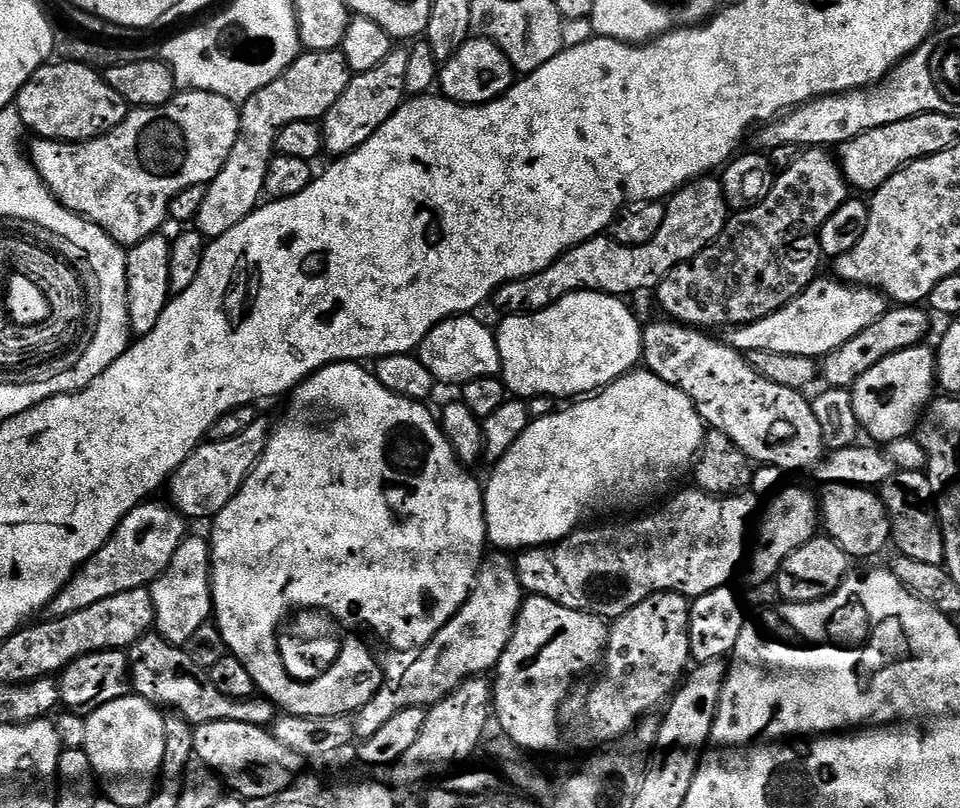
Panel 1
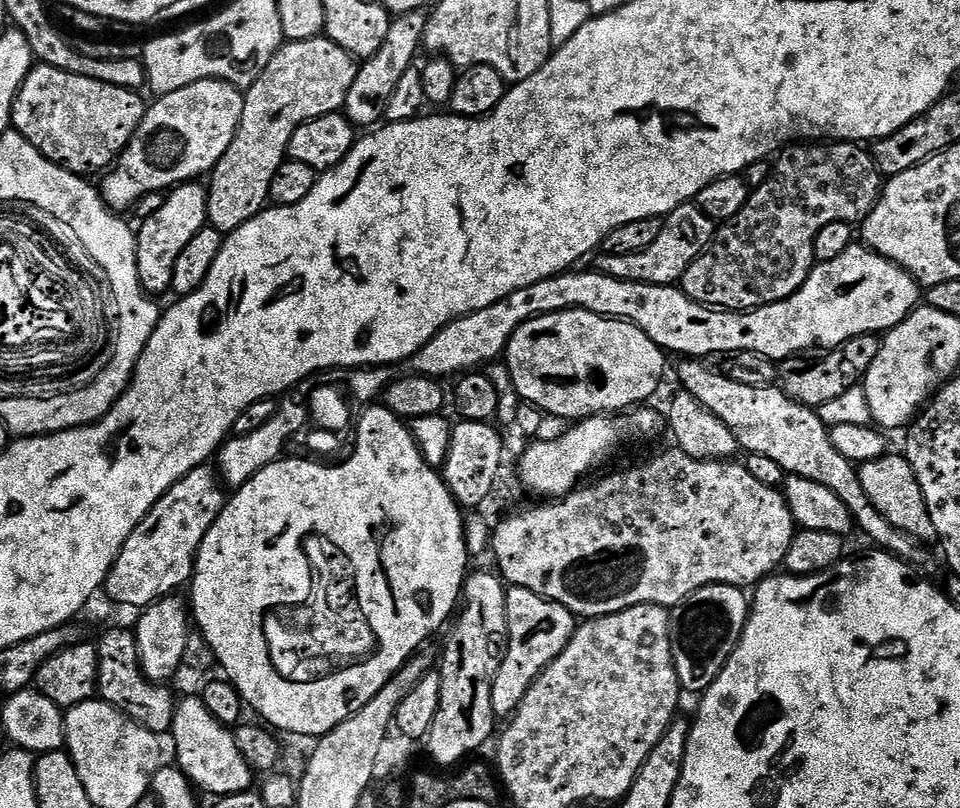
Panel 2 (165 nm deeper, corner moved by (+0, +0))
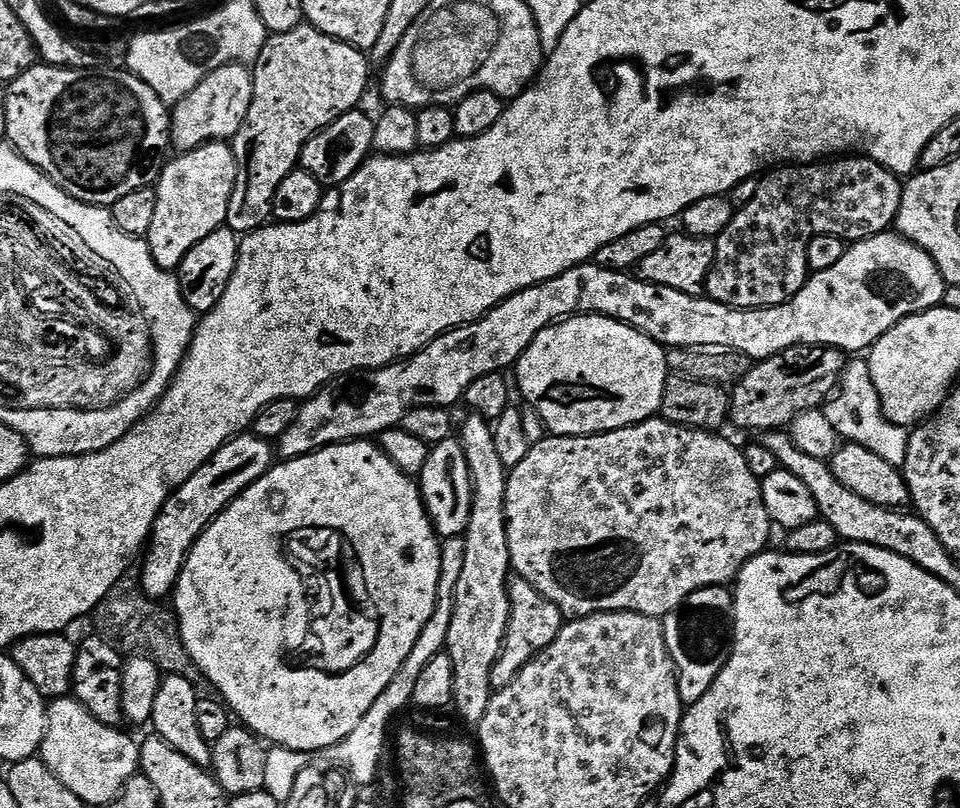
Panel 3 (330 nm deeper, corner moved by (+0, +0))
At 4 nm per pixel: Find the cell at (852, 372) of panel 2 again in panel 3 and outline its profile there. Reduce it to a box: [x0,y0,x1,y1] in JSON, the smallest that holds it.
[730,346,846,434]

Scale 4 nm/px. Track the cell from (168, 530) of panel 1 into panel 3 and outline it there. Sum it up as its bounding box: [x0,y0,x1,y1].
[138,434,274,601]

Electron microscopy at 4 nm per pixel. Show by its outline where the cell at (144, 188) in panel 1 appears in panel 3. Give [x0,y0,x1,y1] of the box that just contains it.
[171,64,253,152]

